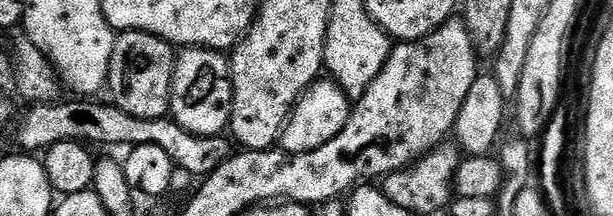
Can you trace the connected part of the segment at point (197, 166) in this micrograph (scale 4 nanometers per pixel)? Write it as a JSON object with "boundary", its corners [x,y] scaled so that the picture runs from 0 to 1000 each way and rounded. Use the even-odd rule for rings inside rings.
{"boundary":[[[117,458],[124,468],[98,468],[90,477],[59,477],[51,491],[47,523],[41,532],[39,565],[33,579],[33,602],[26,616],[26,653],[34,671],[39,699],[70,699],[78,690],[88,662],[96,653],[129,653],[132,662],[152,662],[158,653],[163,671],[206,671],[217,681],[228,667],[250,667],[264,681],[289,769],[294,764],[307,801],[326,801],[333,810],[347,778],[346,667],[347,657],[336,634],[316,634],[305,616],[297,583],[289,579],[285,560],[272,537],[248,551],[220,546],[219,532],[209,532],[204,514],[191,505],[183,477],[168,486],[163,458]]]}

